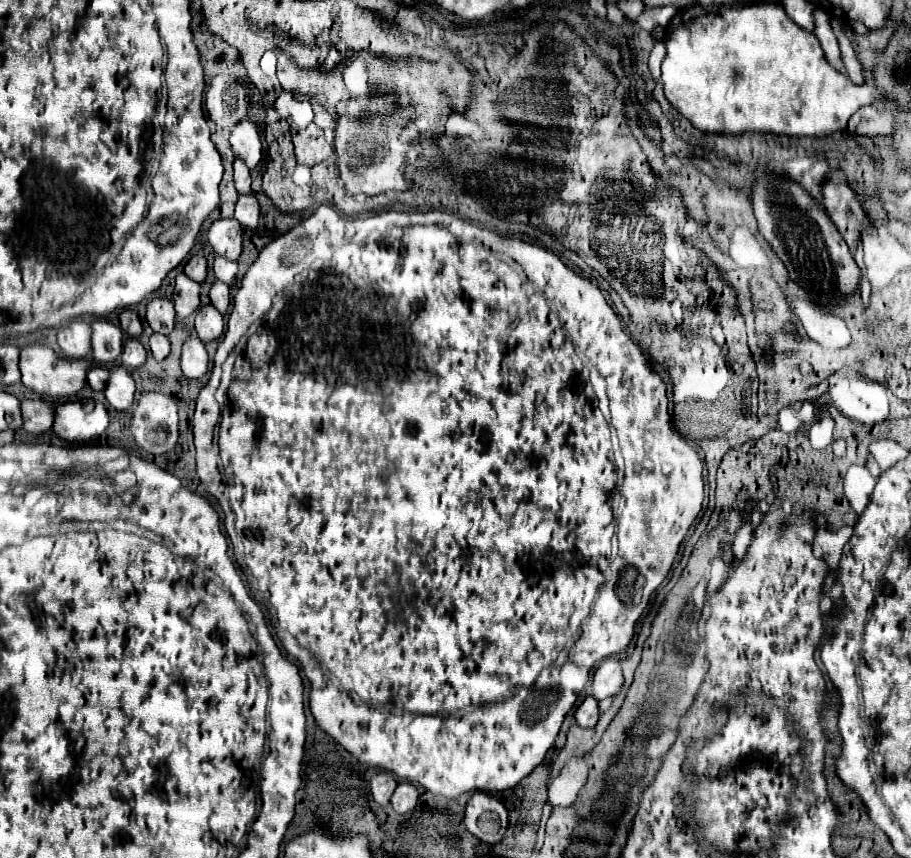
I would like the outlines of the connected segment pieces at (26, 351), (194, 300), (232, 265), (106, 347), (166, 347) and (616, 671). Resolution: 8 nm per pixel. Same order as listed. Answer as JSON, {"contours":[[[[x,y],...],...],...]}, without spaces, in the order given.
{"contours":[[[[29,345],[21,349],[21,381],[25,387],[33,389],[35,393],[49,395],[49,397],[69,397],[79,393],[87,387],[87,371],[93,363],[91,361],[71,361],[61,359],[51,347],[47,345]]],[[[185,273],[177,275],[177,285],[173,291],[175,311],[179,317],[189,317],[199,307],[199,285],[191,281]]],[[[215,257],[215,263],[213,263],[213,271],[215,271],[215,277],[227,285],[231,285],[237,277],[237,263],[231,261],[231,259],[225,259],[225,257]]],[[[107,319],[93,321],[91,329],[93,329],[93,335],[91,335],[93,359],[97,363],[115,361],[121,355],[121,349],[123,349],[123,331]]],[[[151,335],[151,353],[155,357],[155,361],[163,361],[169,353],[171,353],[171,343],[165,335]]],[[[607,659],[595,669],[591,691],[595,699],[605,699],[605,697],[613,697],[621,689],[621,685],[623,685],[623,675],[621,675],[619,663],[613,659]]]]}

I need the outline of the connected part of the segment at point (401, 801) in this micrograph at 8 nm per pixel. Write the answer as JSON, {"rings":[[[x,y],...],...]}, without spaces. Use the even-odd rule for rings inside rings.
{"rings":[[[401,781],[391,797],[391,807],[397,811],[397,813],[409,813],[415,809],[417,805],[417,799],[419,799],[419,793],[415,789],[415,785],[407,783],[407,781]]]}

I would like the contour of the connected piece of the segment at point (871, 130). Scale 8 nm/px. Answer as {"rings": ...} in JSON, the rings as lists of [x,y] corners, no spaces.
{"rings":[[[861,107],[855,115],[851,115],[847,123],[849,131],[855,131],[859,135],[877,135],[893,133],[893,115],[889,113],[877,113],[873,107]]]}

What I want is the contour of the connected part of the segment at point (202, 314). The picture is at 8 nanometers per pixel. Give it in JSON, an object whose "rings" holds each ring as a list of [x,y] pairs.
{"rings":[[[205,305],[197,311],[195,329],[203,343],[215,341],[223,335],[223,315],[213,305]]]}

